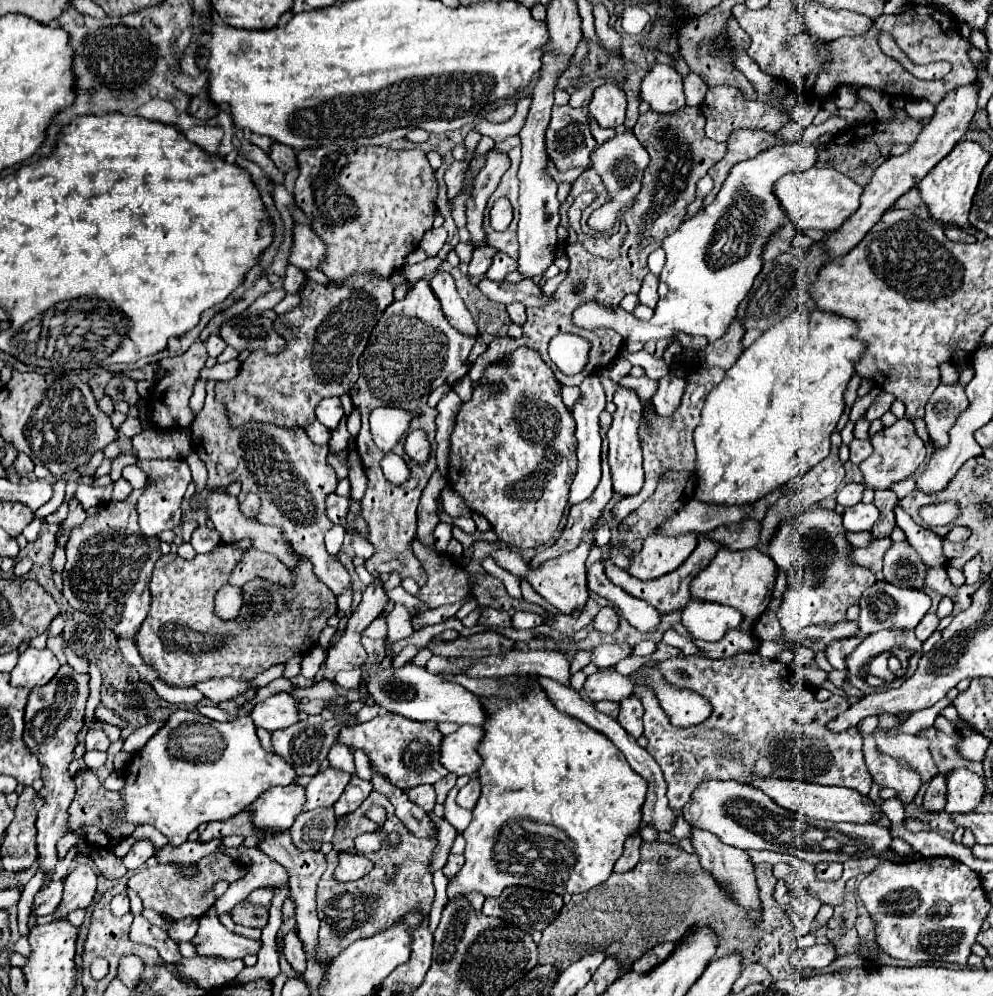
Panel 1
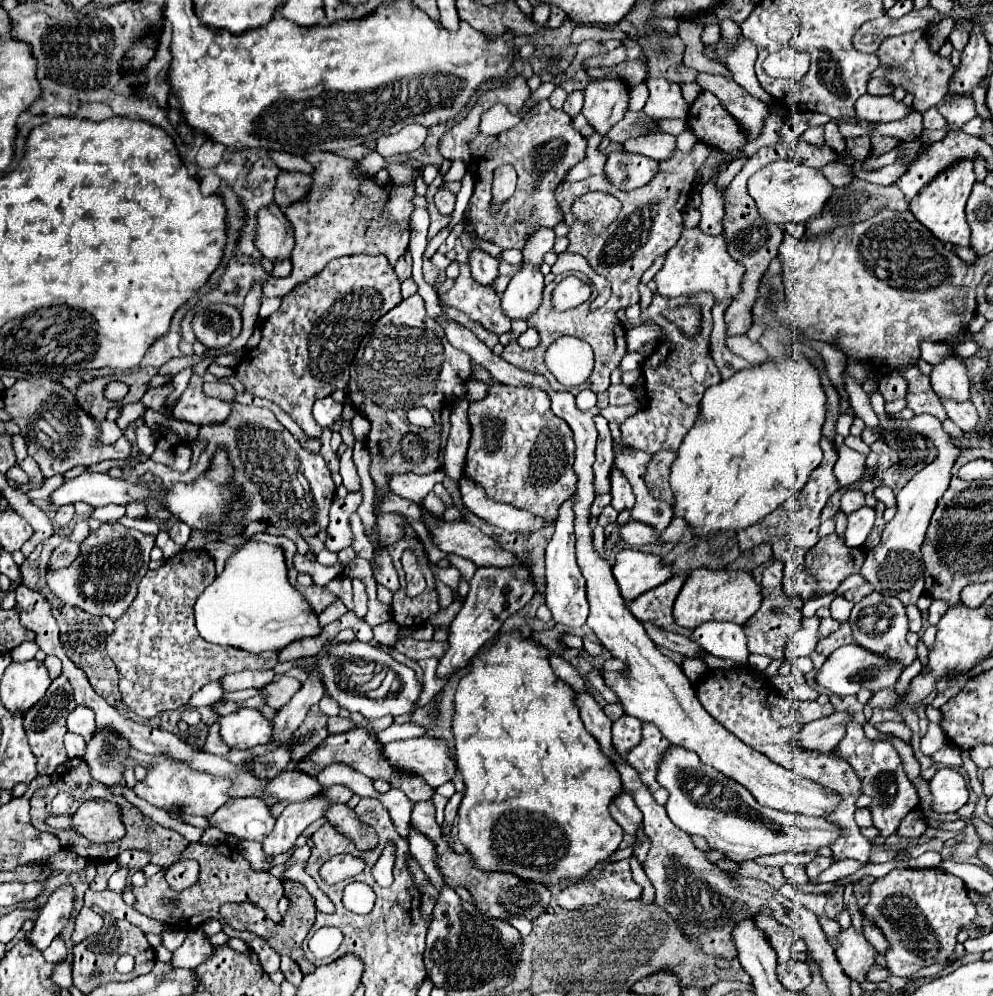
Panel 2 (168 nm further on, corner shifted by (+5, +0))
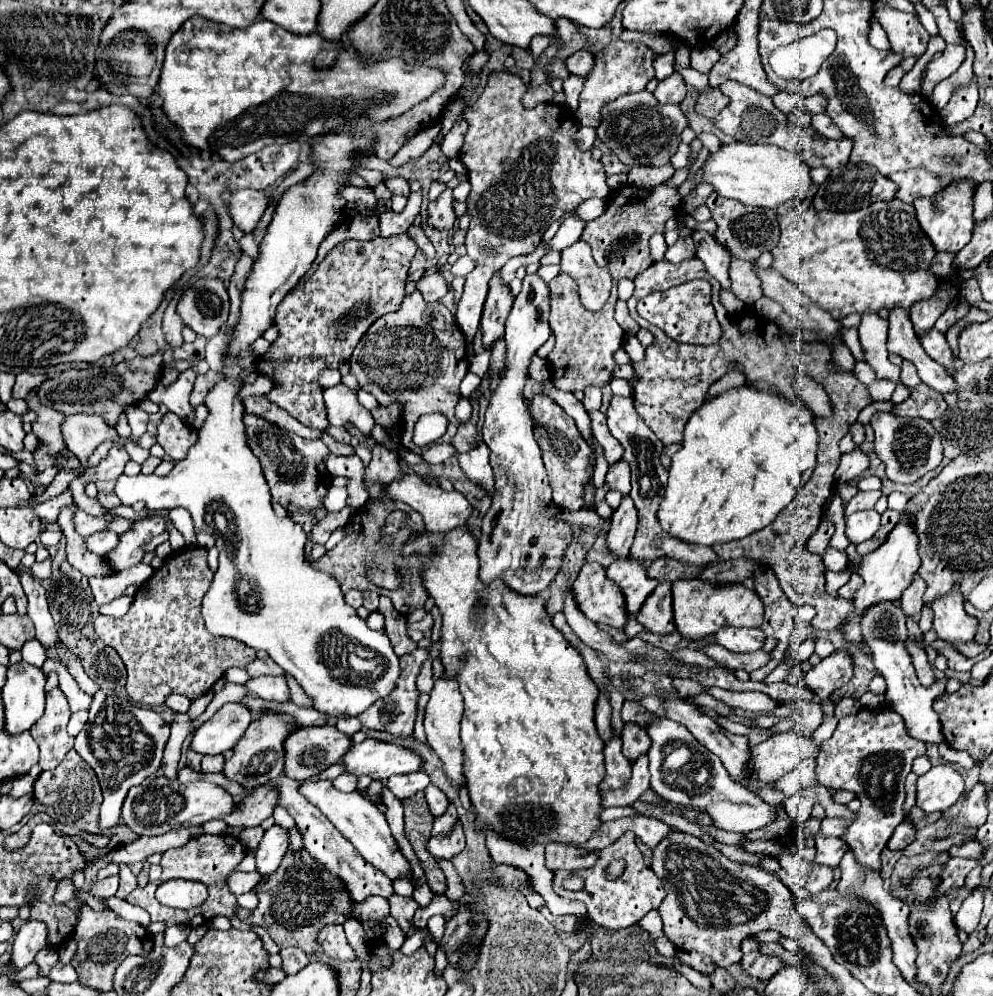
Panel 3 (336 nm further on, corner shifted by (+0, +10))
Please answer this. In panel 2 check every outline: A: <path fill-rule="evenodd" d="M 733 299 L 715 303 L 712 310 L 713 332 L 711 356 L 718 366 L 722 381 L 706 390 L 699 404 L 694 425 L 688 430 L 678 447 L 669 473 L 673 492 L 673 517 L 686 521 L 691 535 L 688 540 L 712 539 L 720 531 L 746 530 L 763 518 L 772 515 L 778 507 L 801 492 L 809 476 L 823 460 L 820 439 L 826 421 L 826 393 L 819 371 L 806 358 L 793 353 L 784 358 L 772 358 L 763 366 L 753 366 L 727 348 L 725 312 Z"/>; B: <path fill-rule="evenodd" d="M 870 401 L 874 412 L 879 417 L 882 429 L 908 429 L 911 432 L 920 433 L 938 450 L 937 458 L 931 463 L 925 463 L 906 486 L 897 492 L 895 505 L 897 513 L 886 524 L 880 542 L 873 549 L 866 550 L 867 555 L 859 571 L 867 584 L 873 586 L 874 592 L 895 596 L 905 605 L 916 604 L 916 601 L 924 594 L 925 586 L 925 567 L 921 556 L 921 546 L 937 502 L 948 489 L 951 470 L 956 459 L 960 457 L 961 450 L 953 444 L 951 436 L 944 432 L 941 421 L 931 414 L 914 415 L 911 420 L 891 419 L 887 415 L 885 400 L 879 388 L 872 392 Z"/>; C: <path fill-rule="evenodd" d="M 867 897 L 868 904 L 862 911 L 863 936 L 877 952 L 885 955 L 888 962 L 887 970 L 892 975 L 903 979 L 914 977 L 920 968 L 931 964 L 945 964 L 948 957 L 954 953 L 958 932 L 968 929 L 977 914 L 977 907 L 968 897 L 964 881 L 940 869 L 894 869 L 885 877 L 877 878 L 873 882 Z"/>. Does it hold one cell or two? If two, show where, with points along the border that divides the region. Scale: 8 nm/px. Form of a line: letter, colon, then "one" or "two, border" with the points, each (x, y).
A: two, border (750, 368), (740, 369), (722, 381)
B: one
C: two, border (863, 915), (876, 925), (888, 943), (887, 952), (884, 954)

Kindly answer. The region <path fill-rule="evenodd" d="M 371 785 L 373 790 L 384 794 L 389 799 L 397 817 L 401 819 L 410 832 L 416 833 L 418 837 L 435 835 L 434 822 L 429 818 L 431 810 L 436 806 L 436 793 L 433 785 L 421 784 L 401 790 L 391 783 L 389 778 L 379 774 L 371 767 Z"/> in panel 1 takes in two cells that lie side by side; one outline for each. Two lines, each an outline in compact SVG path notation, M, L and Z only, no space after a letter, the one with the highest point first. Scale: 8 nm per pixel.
M371 767L371 772L373 775L370 782L373 785L373 790L384 794L389 799L394 806L395 814L410 832L416 833L418 837L436 834L434 822L429 818L429 813L426 810L413 804L406 796L405 791L394 786L389 778L379 774L374 767Z
M421 784L404 791L413 804L423 808L427 813L431 810L434 811L434 807L436 806L436 793L433 785Z

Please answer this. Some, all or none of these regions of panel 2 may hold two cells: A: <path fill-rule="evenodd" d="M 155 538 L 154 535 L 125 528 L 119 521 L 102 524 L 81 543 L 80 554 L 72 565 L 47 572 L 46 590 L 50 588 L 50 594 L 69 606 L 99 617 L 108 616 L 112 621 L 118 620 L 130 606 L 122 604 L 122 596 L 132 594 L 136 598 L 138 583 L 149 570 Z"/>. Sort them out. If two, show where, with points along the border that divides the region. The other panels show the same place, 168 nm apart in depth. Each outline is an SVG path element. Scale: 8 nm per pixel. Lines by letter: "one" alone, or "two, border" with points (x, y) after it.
A: one

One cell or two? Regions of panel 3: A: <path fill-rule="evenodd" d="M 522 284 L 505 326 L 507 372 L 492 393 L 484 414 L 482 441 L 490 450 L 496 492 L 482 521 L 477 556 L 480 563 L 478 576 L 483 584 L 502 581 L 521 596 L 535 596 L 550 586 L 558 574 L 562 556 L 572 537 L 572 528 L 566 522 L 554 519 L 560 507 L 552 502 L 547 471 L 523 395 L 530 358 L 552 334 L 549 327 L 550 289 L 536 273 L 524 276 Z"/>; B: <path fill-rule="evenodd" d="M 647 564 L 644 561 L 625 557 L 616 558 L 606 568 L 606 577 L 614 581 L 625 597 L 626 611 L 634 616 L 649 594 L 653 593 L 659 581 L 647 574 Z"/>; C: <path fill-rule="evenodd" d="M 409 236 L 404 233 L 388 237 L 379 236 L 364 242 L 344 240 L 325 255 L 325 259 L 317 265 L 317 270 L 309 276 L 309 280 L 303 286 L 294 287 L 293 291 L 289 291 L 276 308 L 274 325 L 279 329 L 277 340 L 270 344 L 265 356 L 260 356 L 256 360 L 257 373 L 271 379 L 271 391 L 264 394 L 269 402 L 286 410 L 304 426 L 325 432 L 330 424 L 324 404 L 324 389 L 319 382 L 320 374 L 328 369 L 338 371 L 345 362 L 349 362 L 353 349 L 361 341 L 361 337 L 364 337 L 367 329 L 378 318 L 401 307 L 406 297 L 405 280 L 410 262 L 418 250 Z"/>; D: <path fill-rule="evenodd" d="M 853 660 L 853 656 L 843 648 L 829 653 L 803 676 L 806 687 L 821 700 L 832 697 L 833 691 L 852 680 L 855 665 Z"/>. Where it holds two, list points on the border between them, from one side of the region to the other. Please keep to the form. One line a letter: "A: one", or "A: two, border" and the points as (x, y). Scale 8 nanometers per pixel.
A: one
B: one
C: one
D: one

